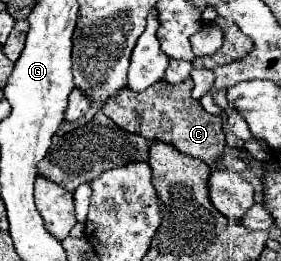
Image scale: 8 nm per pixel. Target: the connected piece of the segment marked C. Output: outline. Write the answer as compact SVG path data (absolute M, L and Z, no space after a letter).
M191 78L183 80L181 84L155 82L143 92L121 88L115 96L111 96L103 104L101 110L119 128L139 134L147 140L161 140L161 142L173 144L179 152L187 156L195 156L213 168L225 150L225 134L221 128L221 116L213 116L205 112L203 106L191 98L191 90L193 90Z

